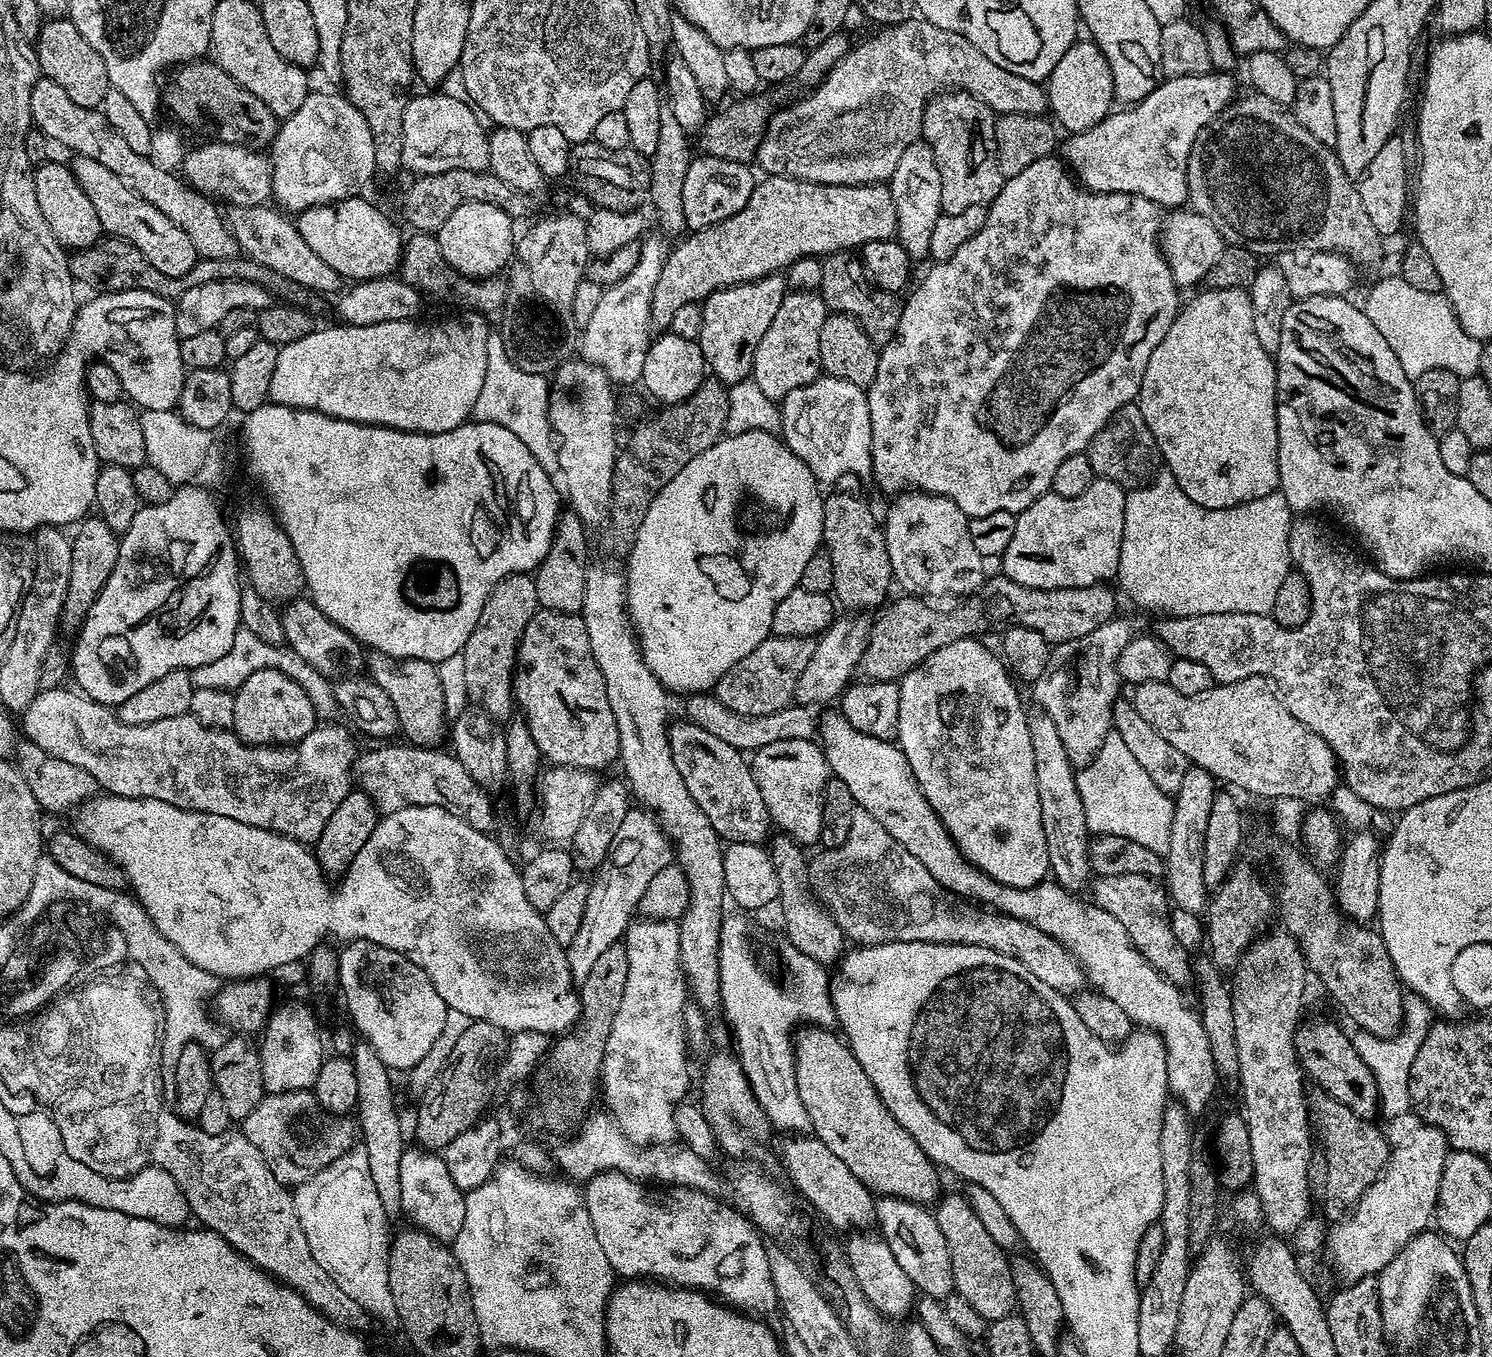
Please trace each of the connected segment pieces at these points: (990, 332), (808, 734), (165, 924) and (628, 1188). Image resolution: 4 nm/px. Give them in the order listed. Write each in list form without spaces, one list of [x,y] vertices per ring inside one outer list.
[[[1053,154],[1046,158],[1038,158],[1038,162],[1026,166],[1026,170],[1022,170],[1022,174],[1007,177],[998,198],[994,198],[992,203],[987,205],[987,210],[988,217],[982,226],[982,230],[978,230],[978,234],[974,234],[966,242],[962,242],[962,246],[958,246],[958,250],[954,250],[954,254],[949,260],[933,263],[931,265],[933,268],[921,278],[920,285],[916,289],[913,287],[907,293],[907,296],[909,295],[908,300],[906,296],[900,310],[898,330],[894,334],[894,338],[890,338],[890,342],[879,349],[878,374],[874,374],[874,382],[866,389],[868,405],[870,406],[870,430],[872,431],[871,479],[876,480],[877,486],[882,491],[892,492],[891,494],[903,493],[905,490],[911,489],[908,487],[913,484],[916,487],[913,489],[919,490],[921,493],[945,496],[954,501],[970,518],[982,514],[994,514],[995,512],[1019,514],[1022,510],[1029,508],[1040,496],[1045,495],[1051,489],[1058,465],[1065,458],[1070,458],[1074,454],[1087,453],[1088,444],[1094,438],[1094,434],[1098,434],[1098,430],[1102,430],[1102,426],[1106,426],[1106,422],[1110,422],[1110,418],[1119,408],[1133,403],[1139,397],[1142,374],[1146,374],[1146,362],[1150,362],[1150,354],[1154,354],[1154,346],[1158,346],[1158,342],[1162,342],[1162,338],[1166,338],[1166,330],[1170,330],[1177,312],[1182,307],[1181,289],[1176,287],[1174,278],[1170,274],[1168,259],[1164,257],[1164,249],[1160,246],[1162,209],[1159,204],[1125,192],[1089,192],[1087,188],[1077,183],[1073,173],[1066,167],[1065,161],[1059,155]]]
[[[692,694],[687,697],[683,715],[692,723],[702,726],[702,730],[710,730],[710,734],[722,738],[722,742],[730,742],[730,746],[741,750],[755,750],[762,746],[770,746],[770,742],[779,740],[811,740],[818,736],[818,716],[811,707],[791,703],[787,708],[774,710],[774,714],[765,716],[743,716],[717,700],[712,694]]]
[[[97,794],[77,807],[74,815],[76,817],[70,824],[71,831],[81,836],[92,848],[106,854],[124,871],[124,878],[132,896],[153,920],[162,938],[172,942],[194,966],[201,967],[202,970],[209,971],[210,974],[225,981],[235,982],[272,974],[278,966],[295,960],[304,960],[319,944],[325,943],[329,938],[333,941],[340,940],[339,942],[369,940],[378,946],[386,946],[390,950],[401,952],[402,955],[410,958],[410,962],[426,970],[426,974],[434,982],[434,990],[442,994],[442,1002],[446,1002],[448,1009],[459,1010],[472,1021],[494,1022],[494,1026],[503,1028],[509,1034],[514,1032],[563,1034],[580,1018],[580,998],[574,991],[574,973],[568,969],[565,945],[556,941],[557,933],[548,924],[545,913],[530,906],[530,898],[526,898],[526,890],[522,886],[521,869],[512,865],[513,857],[505,852],[497,841],[495,844],[489,833],[474,830],[474,826],[467,824],[463,816],[455,816],[438,806],[406,806],[402,810],[381,815],[374,826],[374,834],[366,838],[366,846],[358,850],[358,858],[354,858],[352,865],[337,883],[341,884],[336,889],[332,889],[328,885],[331,884],[329,877],[324,875],[315,855],[303,843],[280,832],[235,821],[234,818],[223,817],[222,814],[180,809],[178,806],[152,797]]]
[[[598,1172],[586,1181],[582,1191],[590,1222],[594,1222],[594,1234],[598,1234],[606,1262],[610,1262],[617,1277],[643,1278],[649,1282],[715,1294],[727,1307],[760,1318],[767,1317],[767,1312],[777,1311],[765,1237],[739,1207],[731,1208],[715,1200],[715,1195],[698,1189],[649,1186],[621,1172]]]

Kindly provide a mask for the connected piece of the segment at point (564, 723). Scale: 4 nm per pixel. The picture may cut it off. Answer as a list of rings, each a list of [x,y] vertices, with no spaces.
[[[538,610],[534,618],[530,618],[516,648],[514,700],[519,711],[520,708],[524,711],[523,719],[541,757],[549,765],[601,770],[619,761],[618,722],[614,722],[614,710],[610,710],[610,698],[606,698],[606,682],[602,678],[602,670],[598,670],[598,662],[594,662],[592,657],[583,616],[574,612]]]

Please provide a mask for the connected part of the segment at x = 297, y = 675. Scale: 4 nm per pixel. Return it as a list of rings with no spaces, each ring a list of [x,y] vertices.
[[[241,627],[240,631],[234,634],[234,642],[230,646],[230,650],[226,650],[226,654],[213,655],[205,660],[208,660],[205,664],[204,661],[197,663],[196,667],[191,669],[193,688],[235,690],[242,686],[242,682],[246,682],[246,678],[250,678],[250,674],[254,674],[254,670],[273,668],[294,678],[294,682],[298,682],[298,686],[302,686],[302,690],[306,690],[306,696],[310,698],[310,702],[321,717],[337,715],[336,699],[332,693],[333,685],[330,683],[329,677],[314,670],[314,666],[310,666],[310,662],[298,658],[298,654],[294,654],[292,648],[270,645],[269,642],[262,641],[245,627]]]

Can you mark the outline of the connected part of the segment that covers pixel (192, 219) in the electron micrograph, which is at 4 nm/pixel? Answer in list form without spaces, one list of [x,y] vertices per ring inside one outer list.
[[[40,78],[37,79],[34,90],[30,90],[30,114],[33,125],[39,128],[53,145],[61,144],[64,148],[73,148],[76,156],[102,162],[102,166],[107,166],[112,173],[118,174],[118,178],[122,178],[122,182],[126,182],[126,186],[130,186],[134,194],[146,198],[146,202],[150,202],[154,210],[162,210],[162,214],[166,214],[166,218],[170,218],[174,226],[186,230],[190,242],[194,242],[197,257],[221,260],[237,255],[235,234],[229,228],[225,213],[220,213],[209,197],[189,186],[177,173],[176,177],[174,173],[159,168],[152,156],[134,154],[134,150],[122,139],[122,134],[118,134],[114,126],[106,122],[103,111],[78,106],[78,102],[73,102],[66,95],[66,90],[58,86],[58,82]]]

